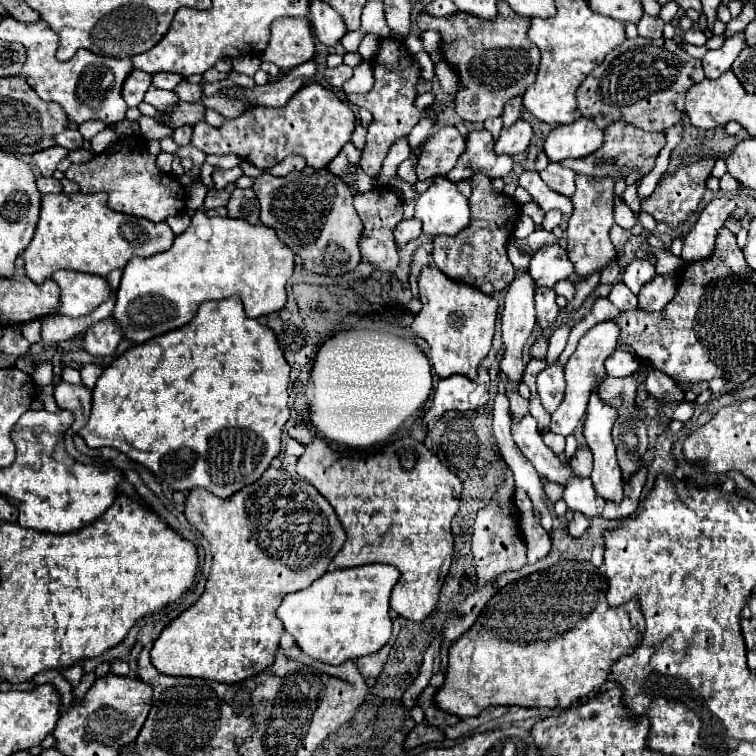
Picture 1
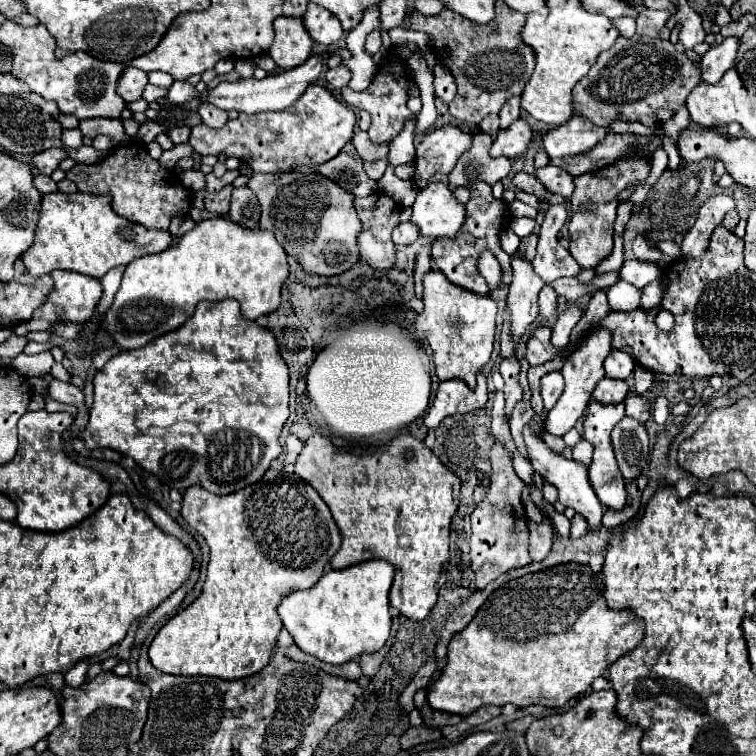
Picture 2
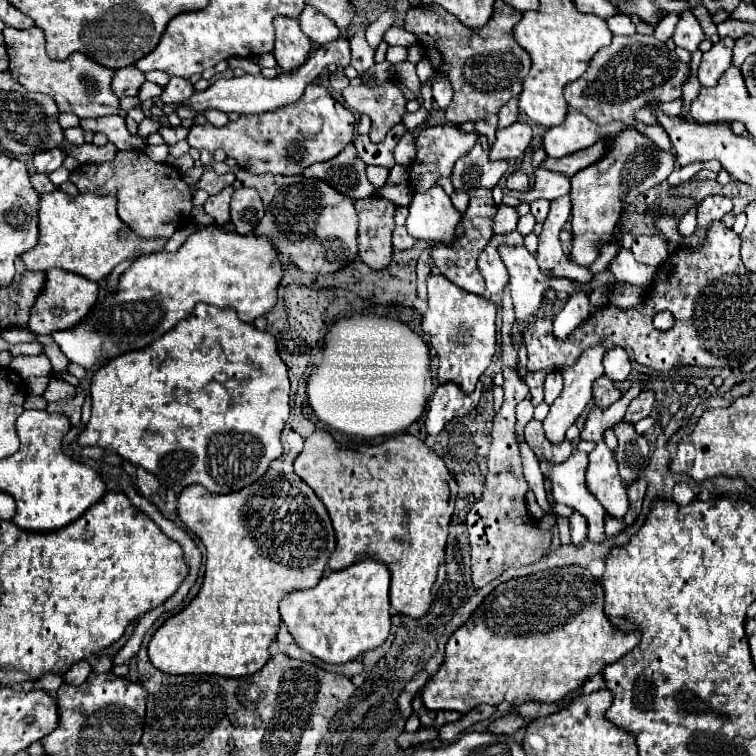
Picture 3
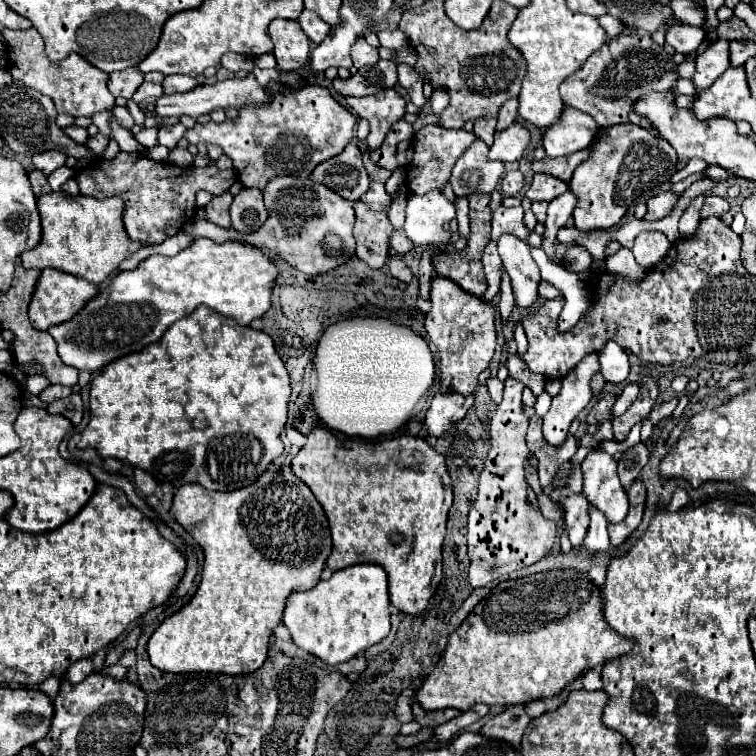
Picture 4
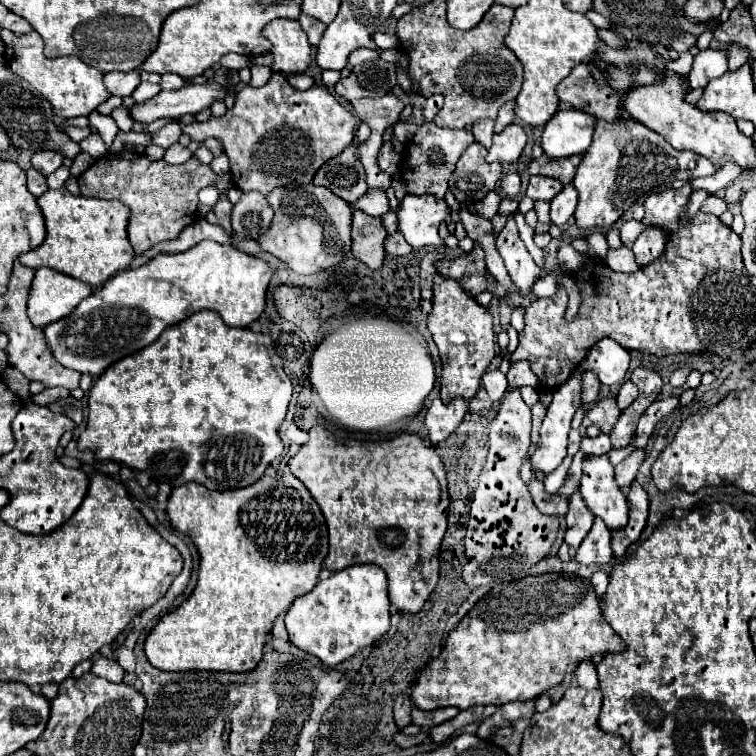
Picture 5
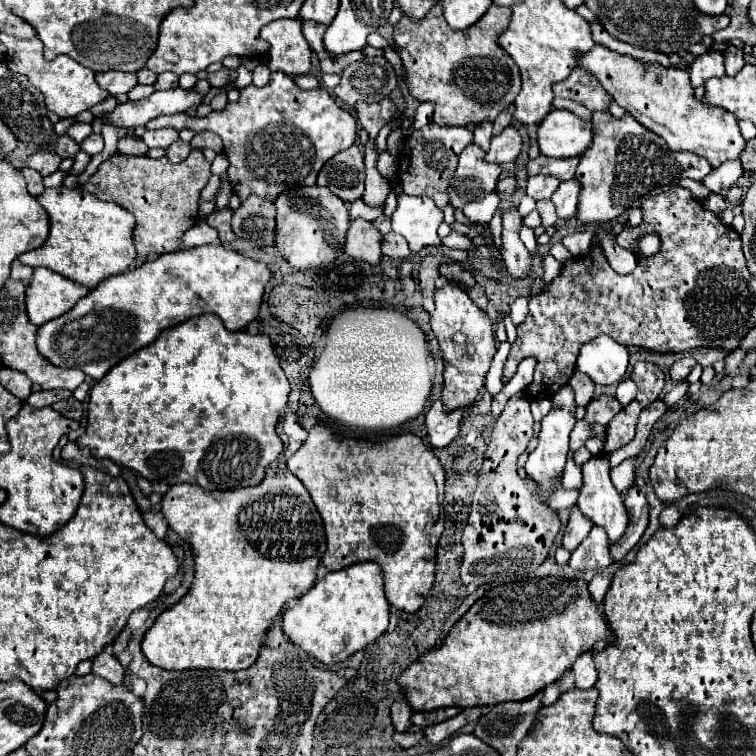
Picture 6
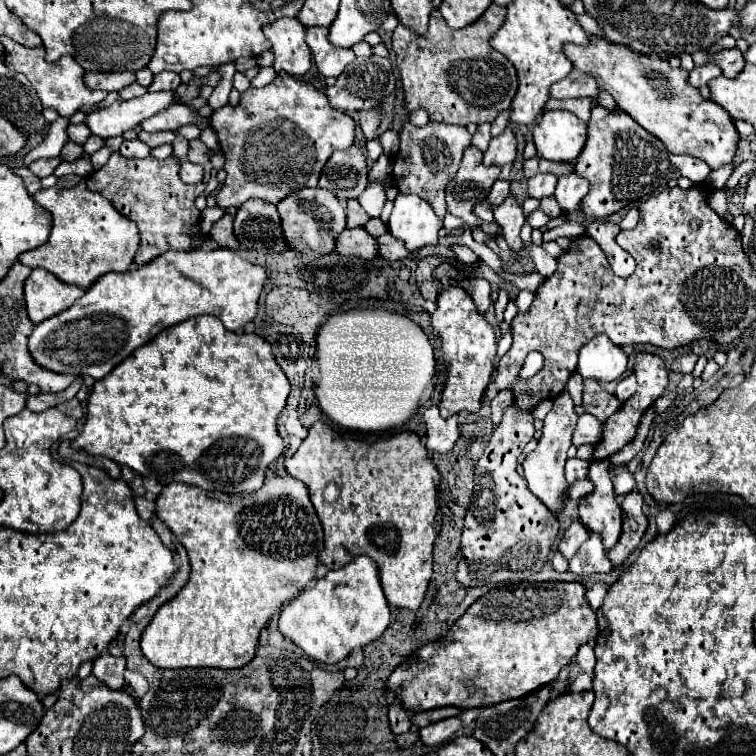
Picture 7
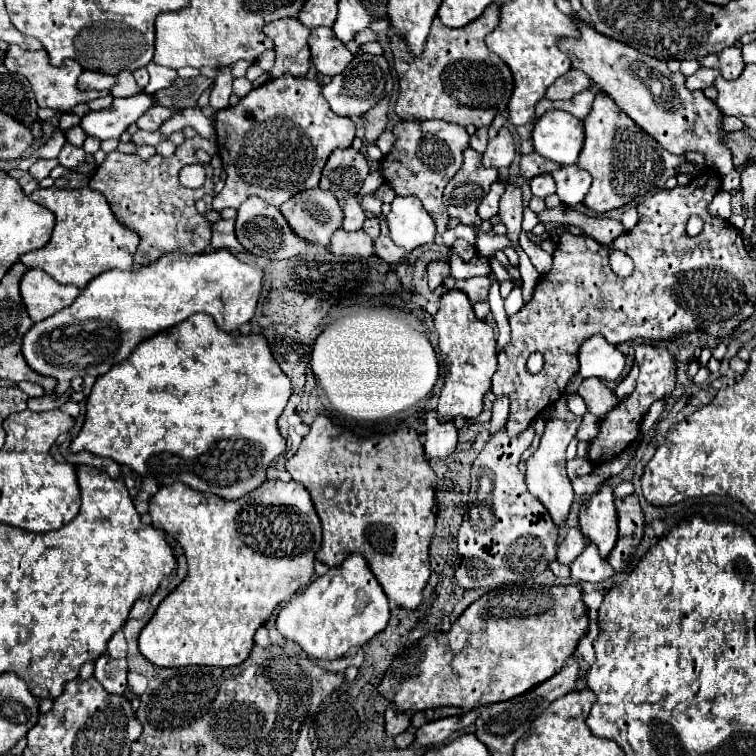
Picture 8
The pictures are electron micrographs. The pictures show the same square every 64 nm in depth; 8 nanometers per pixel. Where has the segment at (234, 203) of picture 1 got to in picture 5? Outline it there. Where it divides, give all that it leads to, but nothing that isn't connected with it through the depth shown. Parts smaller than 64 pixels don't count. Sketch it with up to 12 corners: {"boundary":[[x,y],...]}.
{"boundary":[[258,192],[232,210],[236,234],[258,240],[272,224],[272,206]]}

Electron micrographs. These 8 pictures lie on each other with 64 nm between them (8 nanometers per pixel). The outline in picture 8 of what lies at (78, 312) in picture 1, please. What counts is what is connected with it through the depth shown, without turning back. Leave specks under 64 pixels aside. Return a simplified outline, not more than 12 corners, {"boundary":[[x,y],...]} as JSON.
{"boundary":[[28,270],[20,296],[32,322],[70,306],[76,286]]}

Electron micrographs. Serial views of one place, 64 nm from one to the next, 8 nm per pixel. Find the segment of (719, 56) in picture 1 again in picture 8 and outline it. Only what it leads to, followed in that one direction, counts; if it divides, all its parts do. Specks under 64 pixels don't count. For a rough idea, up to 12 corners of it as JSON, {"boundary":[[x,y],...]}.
{"boundary":[[700,68],[686,78],[688,90],[714,86],[718,70]]}

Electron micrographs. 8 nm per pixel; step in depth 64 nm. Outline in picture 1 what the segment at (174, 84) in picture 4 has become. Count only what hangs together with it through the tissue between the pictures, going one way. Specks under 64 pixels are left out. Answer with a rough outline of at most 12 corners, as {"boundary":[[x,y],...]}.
{"boundary":[[182,80],[174,88],[178,100],[198,102],[202,88]]}

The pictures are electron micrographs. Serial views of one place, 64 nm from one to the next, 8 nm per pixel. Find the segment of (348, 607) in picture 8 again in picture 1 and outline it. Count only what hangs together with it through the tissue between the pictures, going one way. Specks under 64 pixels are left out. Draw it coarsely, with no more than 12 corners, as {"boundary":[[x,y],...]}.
{"boundary":[[388,564],[326,572],[278,618],[326,664],[390,638]]}

